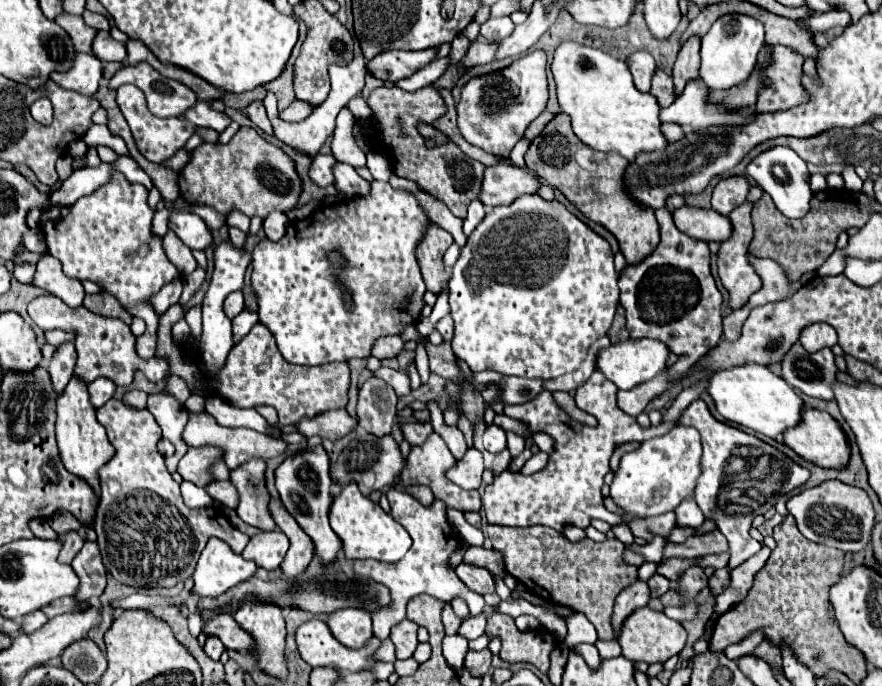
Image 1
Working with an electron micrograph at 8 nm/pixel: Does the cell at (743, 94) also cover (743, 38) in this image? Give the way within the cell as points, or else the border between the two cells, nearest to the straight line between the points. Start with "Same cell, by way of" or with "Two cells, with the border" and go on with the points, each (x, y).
Two cells, with the border (712, 91), (731, 89), (746, 82), (748, 77), (751, 77), (751, 74), (755, 71), (760, 49), (763, 49), (763, 46), (766, 45)

